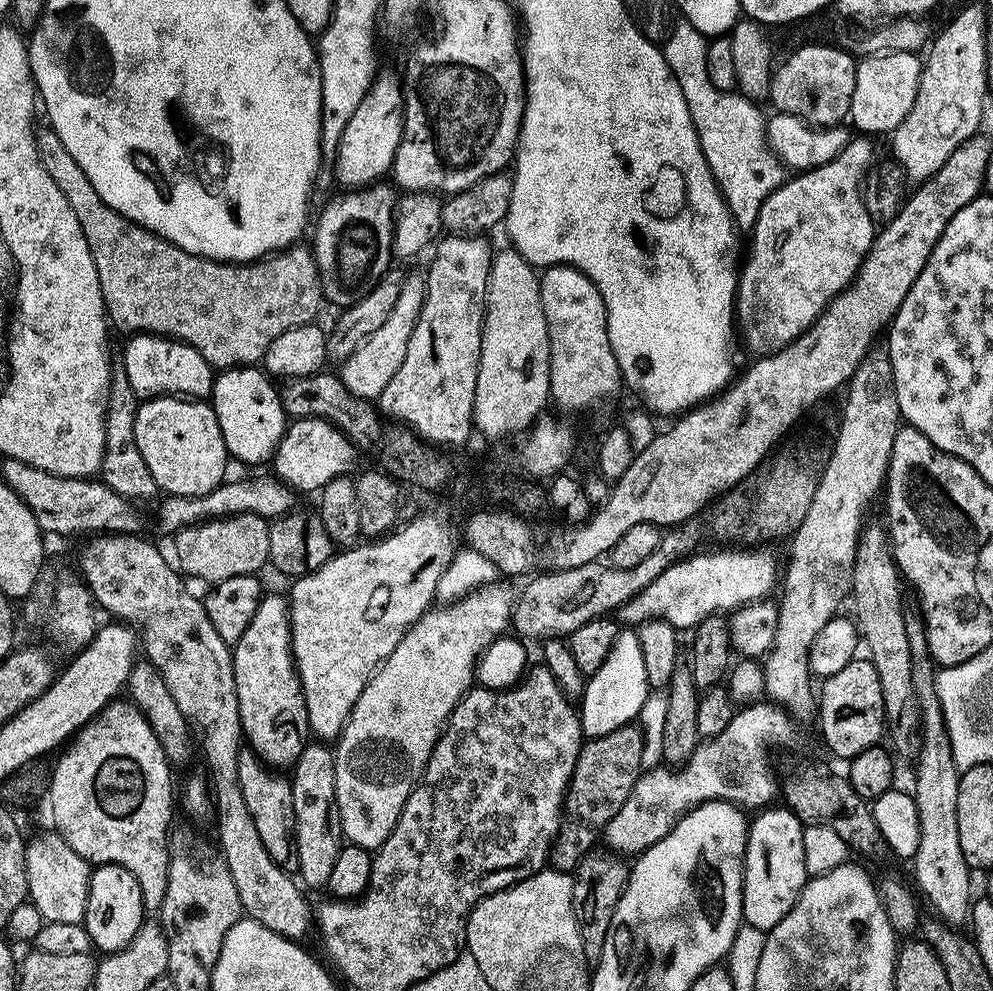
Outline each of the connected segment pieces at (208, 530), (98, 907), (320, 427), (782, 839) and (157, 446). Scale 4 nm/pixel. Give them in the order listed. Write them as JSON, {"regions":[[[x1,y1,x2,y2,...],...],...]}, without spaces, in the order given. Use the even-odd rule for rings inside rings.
{"regions":[[[247,512,245,515,227,517,225,520,211,520,205,524,186,528,175,533,174,550,178,560,179,571,183,575,217,584,226,578,255,575,260,568,269,563,269,521,263,517]],[[117,864,99,865,88,887,86,914,83,925,90,934,93,947,102,954,125,950,146,920,144,899,137,879,125,867]],[[317,416,300,418,289,423,282,442,276,448,274,475,288,485,293,493,316,494,339,476,348,476,351,473,351,468,356,464,356,452,358,453,357,445,331,420,319,420]],[[768,806,748,825,744,851,743,923,765,934,772,931,798,902,800,892,810,877,806,870,803,832,805,825,788,806]],[[153,396,136,409,134,438,138,452,161,493,204,496,225,479,230,457,211,403,200,398]]]}

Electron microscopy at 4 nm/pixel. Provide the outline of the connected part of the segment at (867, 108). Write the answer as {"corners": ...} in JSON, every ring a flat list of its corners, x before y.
{"corners":[[885,51,883,54,865,55,856,65,856,77,854,78,854,92,850,107,850,124,853,129,864,132,860,134,872,134,868,132,884,132,890,134,910,114,910,106,914,106,914,98,918,94,918,82,920,81,920,69,922,60,915,52]]}

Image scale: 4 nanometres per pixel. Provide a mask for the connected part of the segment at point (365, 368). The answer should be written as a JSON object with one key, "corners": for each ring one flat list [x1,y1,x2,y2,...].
{"corners":[[423,275,412,276,403,281,400,297,390,318,382,324,379,330,366,341,349,360,343,361,342,370,338,375,351,392,360,399,375,401,386,390,386,386,398,374,402,362,406,358,406,350,410,346,410,334,414,334,414,326,420,317,424,305,426,280]]}

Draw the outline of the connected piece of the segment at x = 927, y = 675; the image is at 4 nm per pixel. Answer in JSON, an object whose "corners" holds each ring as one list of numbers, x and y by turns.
{"corners":[[908,610,905,611,904,617,906,638,910,638,914,690,920,703,920,751,918,753,920,765,916,768,916,788,914,787,920,823,920,842,914,857,917,884,915,887,923,903,928,903,944,924,967,925,970,920,968,895,972,892,973,873,962,854,962,842,958,842,958,782,961,769,957,768,954,762,946,722,938,702,937,669,934,667,931,654,928,653,928,631,924,629,923,615,919,611]]}

